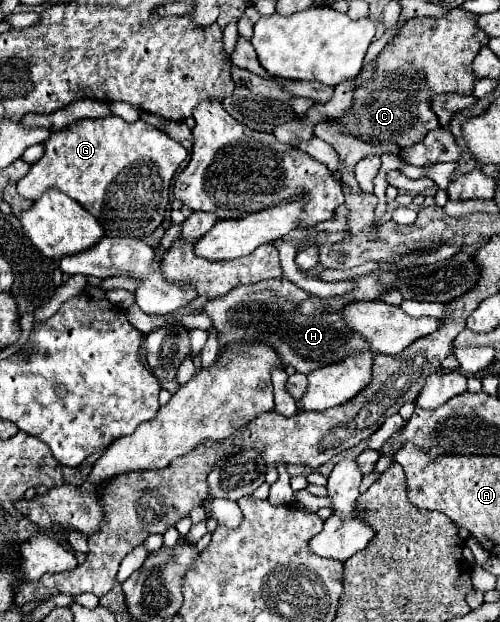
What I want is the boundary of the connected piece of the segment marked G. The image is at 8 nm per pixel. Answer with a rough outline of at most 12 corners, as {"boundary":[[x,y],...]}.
{"boundary":[[113,114],[51,132],[19,180],[105,236],[149,236],[187,150]]}

